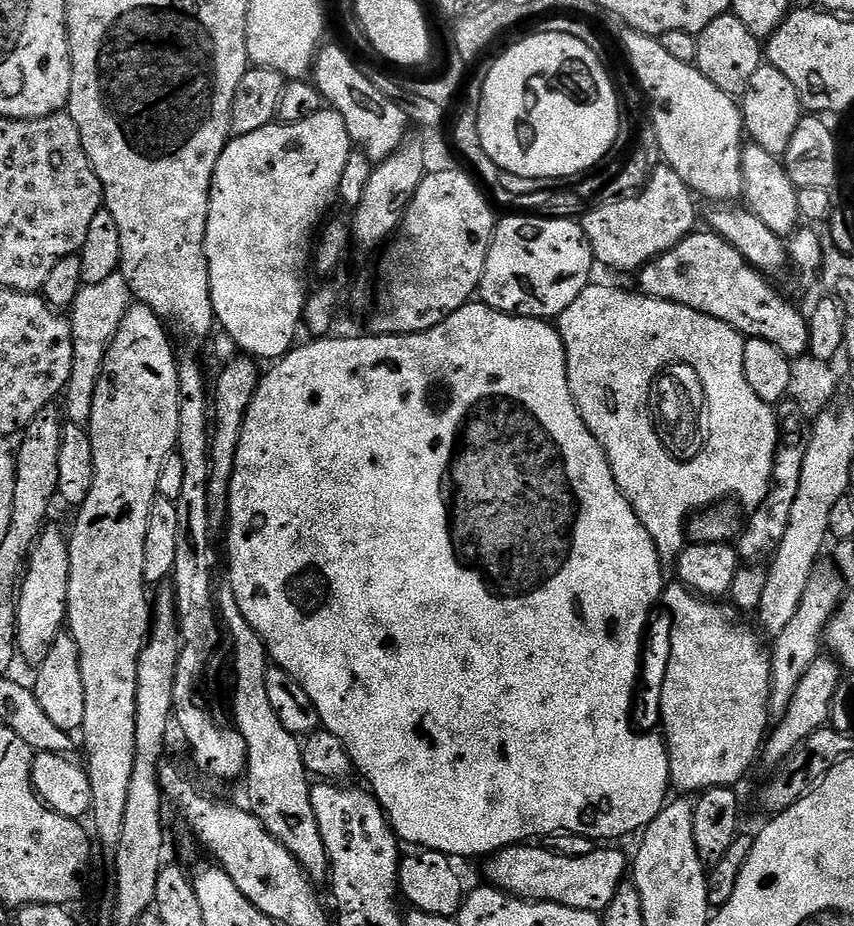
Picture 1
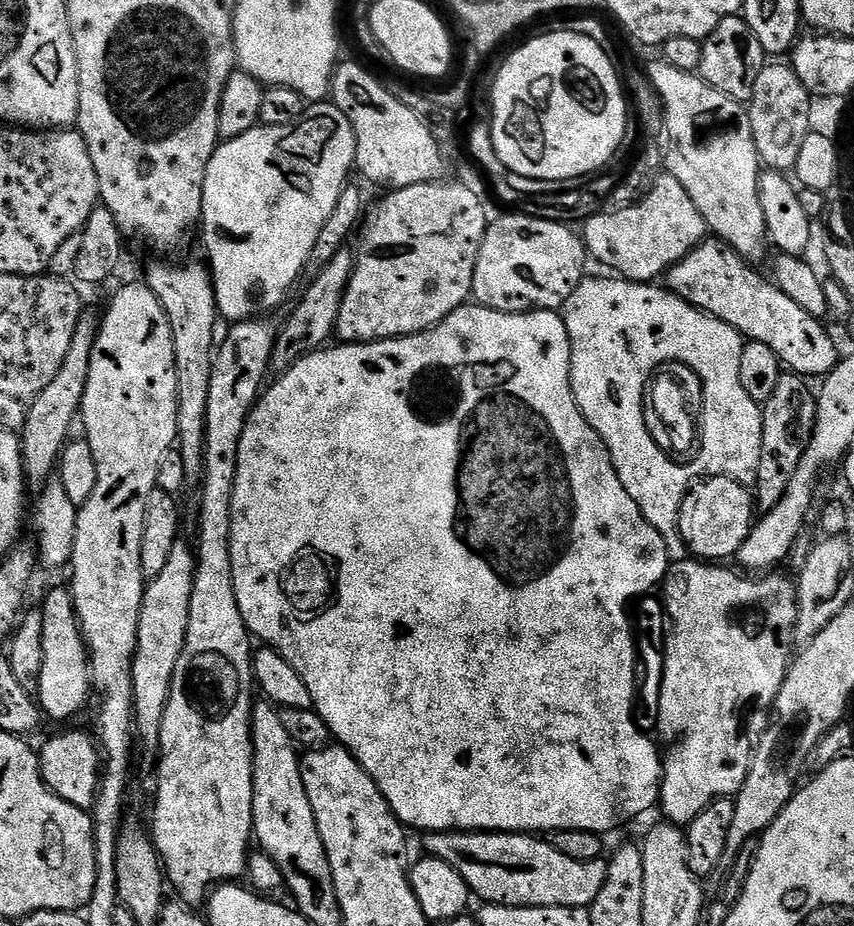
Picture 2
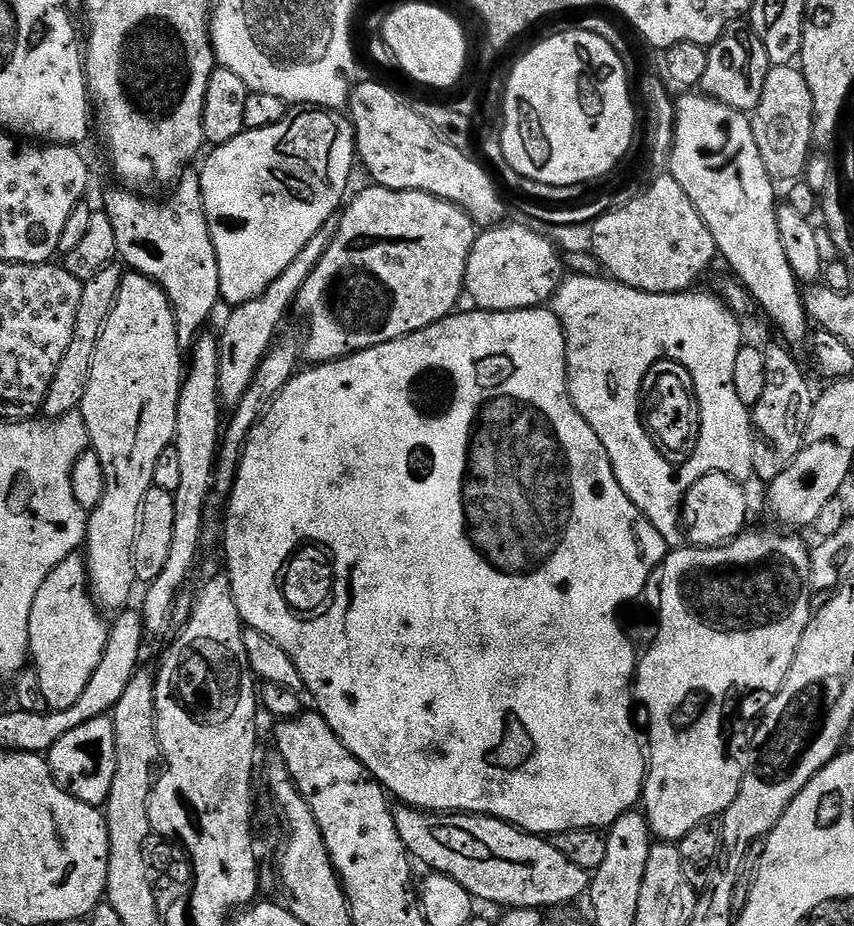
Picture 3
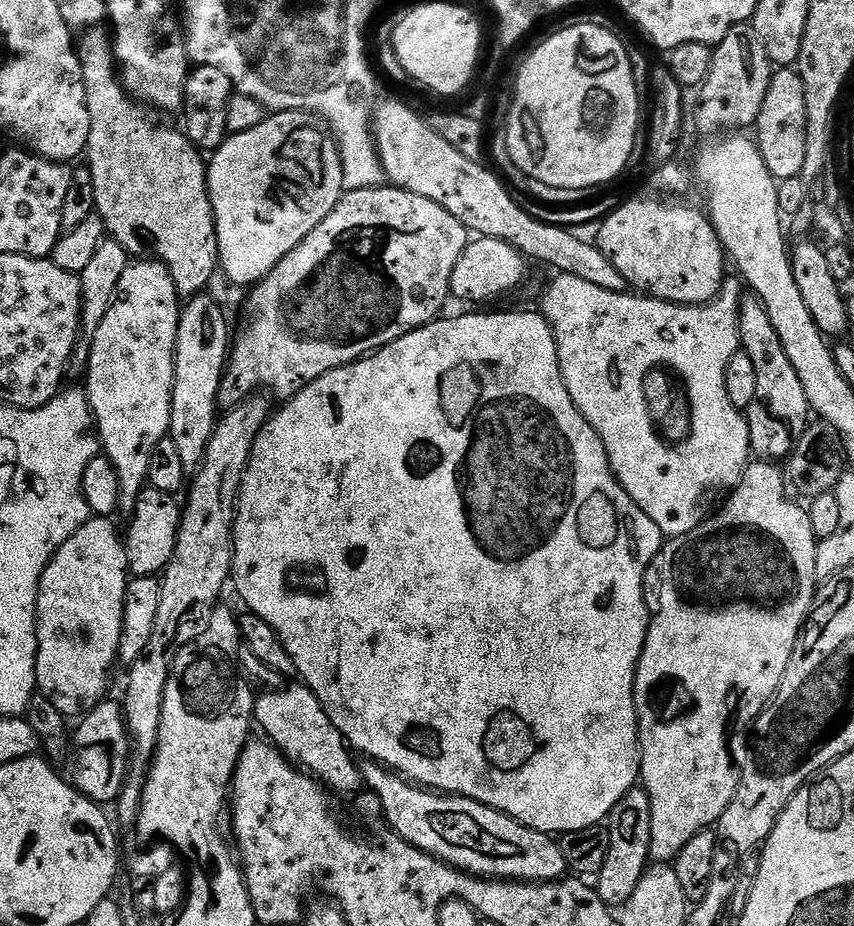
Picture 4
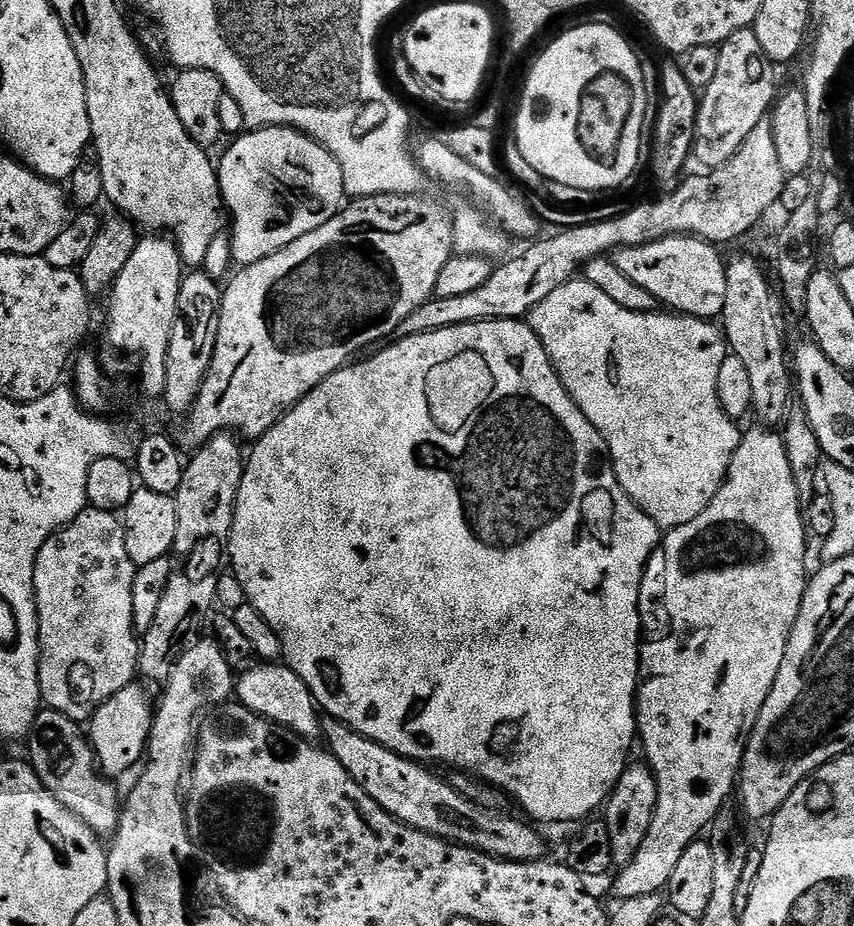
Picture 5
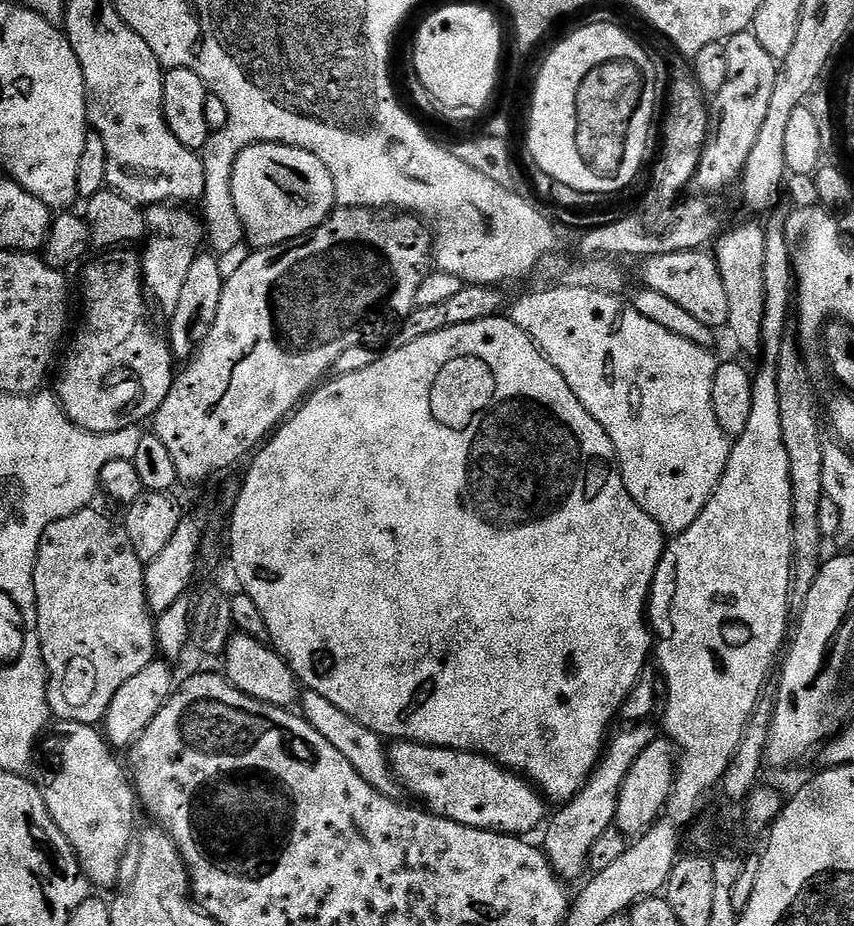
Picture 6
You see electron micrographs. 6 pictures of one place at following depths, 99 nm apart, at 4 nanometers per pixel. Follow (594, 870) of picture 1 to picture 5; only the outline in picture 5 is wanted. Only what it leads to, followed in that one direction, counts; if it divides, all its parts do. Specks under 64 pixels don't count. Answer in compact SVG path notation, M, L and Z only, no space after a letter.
M325 719L322 724L322 736L323 739L328 739L326 741L328 751L334 758L338 758L338 762L342 762L342 766L346 766L346 774L350 774L350 778L354 778L354 782L358 782L358 786L362 786L362 790L366 790L366 794L370 794L370 798L374 798L378 806L382 806L382 810L386 810L404 824L409 824L410 827L422 830L431 836L442 838L449 844L461 844L464 848L472 848L475 852L484 852L500 860L545 859L544 840L531 828L533 827L531 823L523 824L512 816L504 817L500 816L504 814L499 814L497 811L484 809L449 781L448 785L446 781L439 780L432 773L435 771L431 767L421 764L418 760L407 760L402 754L394 754L394 750L358 734L340 720Z

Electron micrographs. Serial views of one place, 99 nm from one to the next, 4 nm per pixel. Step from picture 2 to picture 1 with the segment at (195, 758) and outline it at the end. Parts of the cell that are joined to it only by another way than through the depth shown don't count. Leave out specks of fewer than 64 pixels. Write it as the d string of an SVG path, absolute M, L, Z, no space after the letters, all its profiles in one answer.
M237 355L236 359L227 361L210 392L210 482L208 483L208 509L210 510L210 526L213 530L225 527L228 518L228 495L230 482L234 474L234 462L238 454L238 442L242 438L242 426L246 418L246 410L254 398L256 388L260 385L261 369L256 369L257 361L247 355Z

